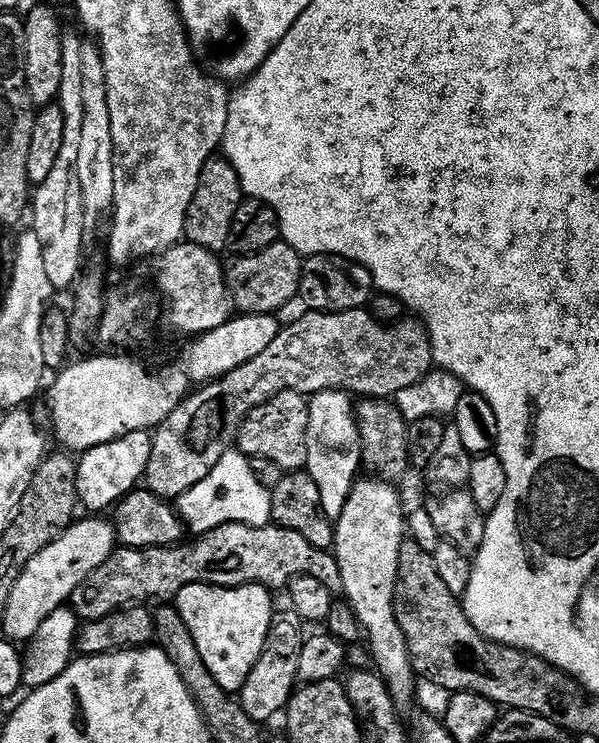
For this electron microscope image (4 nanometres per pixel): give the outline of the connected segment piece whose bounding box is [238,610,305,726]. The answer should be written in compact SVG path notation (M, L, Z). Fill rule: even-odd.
M288 610L285 616L277 615L273 619L262 654L239 690L238 699L243 704L246 714L261 726L267 725L267 720L274 719L279 712L281 715L287 709L289 700L292 699L294 687L298 682L296 655L305 641L305 637L300 636L300 627L302 627L302 621L292 610Z

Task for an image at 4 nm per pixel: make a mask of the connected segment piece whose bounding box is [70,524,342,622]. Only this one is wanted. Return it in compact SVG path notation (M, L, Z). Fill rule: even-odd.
M242 524L220 525L216 529L210 529L199 538L193 539L193 544L181 542L166 548L125 548L117 547L111 558L94 574L90 574L74 590L70 601L73 608L81 617L81 621L97 620L106 618L111 612L118 612L129 606L140 606L144 600L160 600L156 602L168 602L175 598L178 593L191 584L213 584L219 588L240 588L244 584L262 584L269 590L283 589L291 584L294 576L309 576L318 578L318 582L326 585L334 594L341 591L340 583L342 574L338 570L338 562L331 551L324 552L323 547L315 548L298 534L289 528L269 526L266 528L255 528L254 526Z

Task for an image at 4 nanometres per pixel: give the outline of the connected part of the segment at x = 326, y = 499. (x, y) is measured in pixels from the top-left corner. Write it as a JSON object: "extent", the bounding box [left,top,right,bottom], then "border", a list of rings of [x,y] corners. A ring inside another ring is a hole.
{"extent":[306,390,362,518],"border":[[[343,390],[317,392],[308,400],[308,463],[306,471],[318,486],[320,505],[335,518],[342,514],[346,506],[346,498],[352,493],[352,488],[358,479],[356,471],[362,468],[362,441],[360,426],[356,423],[356,408],[353,397]],[[316,420],[341,420],[340,432],[332,424],[316,425]]]}

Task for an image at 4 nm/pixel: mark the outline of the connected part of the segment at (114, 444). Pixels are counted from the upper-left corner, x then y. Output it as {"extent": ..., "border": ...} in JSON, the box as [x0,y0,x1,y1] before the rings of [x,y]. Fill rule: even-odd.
{"extent":[76,431,152,514],"border":[[[147,431],[132,432],[102,446],[94,446],[79,457],[76,465],[76,494],[81,505],[89,508],[89,513],[100,514],[103,508],[111,509],[120,503],[129,492],[144,480],[144,471],[150,462],[152,437]]]}

